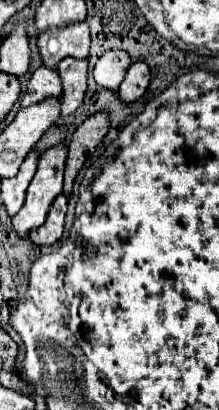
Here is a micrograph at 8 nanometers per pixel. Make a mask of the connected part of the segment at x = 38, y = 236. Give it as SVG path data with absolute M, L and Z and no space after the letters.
M58 195L58 197L56 197L56 201L54 201L52 207L50 207L50 213L48 213L46 223L30 233L32 243L36 243L38 247L42 247L42 245L54 245L56 241L60 241L60 237L62 237L62 233L64 233L66 203L68 203L68 201L66 201L64 195Z

